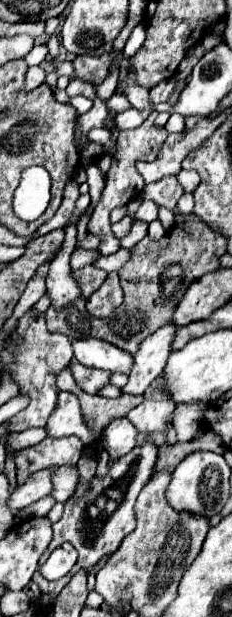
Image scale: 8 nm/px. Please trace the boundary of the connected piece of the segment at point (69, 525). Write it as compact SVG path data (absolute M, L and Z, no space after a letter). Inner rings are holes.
M147 441L139 447L133 447L133 451L129 451L127 455L119 457L113 467L109 469L109 473L99 479L99 477L93 477L91 481L91 489L87 491L87 495L77 501L77 503L71 503L67 501L65 503L65 513L63 517L53 523L53 541L49 543L47 551L41 555L39 565L45 563L45 559L49 557L49 553L59 547L61 543L69 541L77 551L79 551L79 559L75 563L75 567L61 579L57 581L48 581L36 571L32 577L32 580L37 583L40 590L43 593L51 593L53 597L59 595L59 591L67 585L67 581L79 571L79 569L87 569L91 571L93 565L103 557L103 555L109 555L113 551L117 551L119 543L123 541L125 535L129 535L131 531L135 531L137 527L137 519L135 519L135 501L137 501L137 495L139 491L145 487L145 483L151 479L153 475L153 467L155 467L155 459L157 459L157 445ZM89 523L99 523L99 529L95 525L89 525Z

